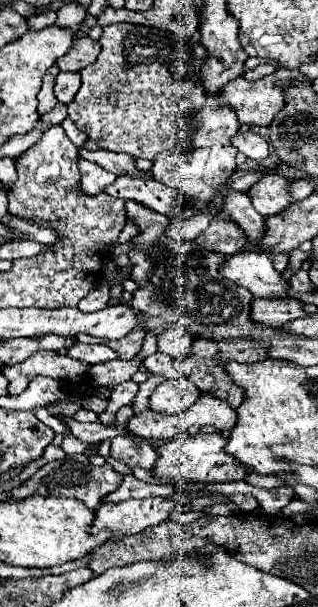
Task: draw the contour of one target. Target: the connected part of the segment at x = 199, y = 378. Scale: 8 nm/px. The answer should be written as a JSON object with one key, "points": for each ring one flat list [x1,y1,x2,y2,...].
{"points":[[195,338,191,344,191,354,181,358,177,362,177,368,201,390,207,394,213,394,225,402,231,404,231,408,237,408,243,402,243,388,239,388,229,376,227,370,223,368,225,362,235,360,235,362,259,362,265,360,267,352,259,352,259,348,251,348,251,344,227,344,225,340,201,340]]}

